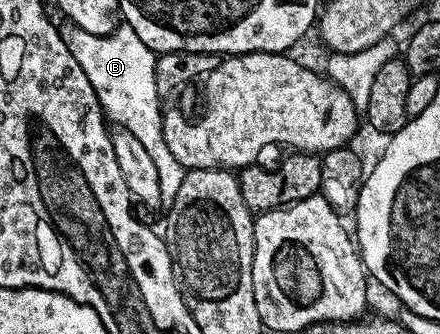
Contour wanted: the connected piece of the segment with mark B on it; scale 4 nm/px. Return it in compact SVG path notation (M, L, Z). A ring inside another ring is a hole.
M125 24L114 27L111 34L93 34L84 32L80 27L71 25L70 31L65 31L64 37L74 59L84 68L92 88L98 93L98 103L102 105L103 115L111 123L121 129L132 132L144 148L148 148L148 156L156 163L156 172L162 177L162 193L167 199L174 198L180 192L184 168L168 152L168 144L164 144L162 131L162 116L164 105L158 99L160 87L156 80L156 55L149 50ZM114 121L114 122L113 122Z

